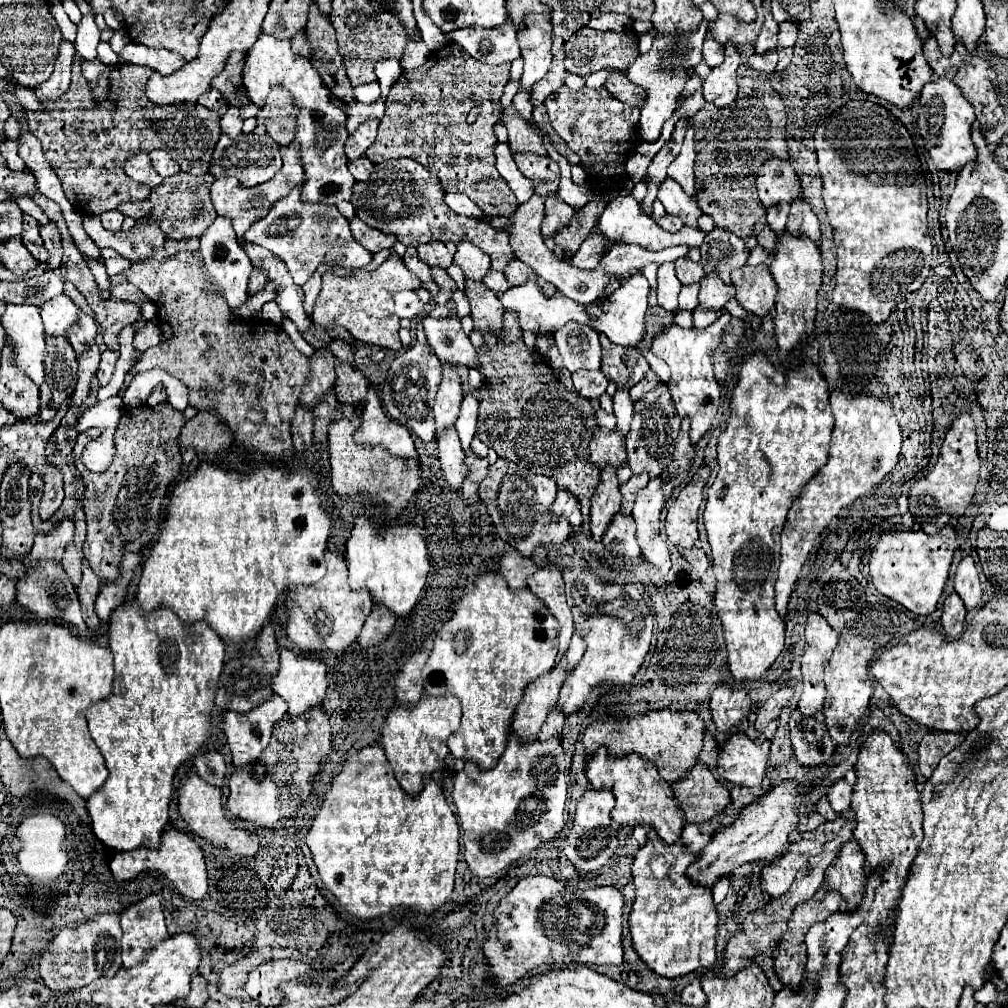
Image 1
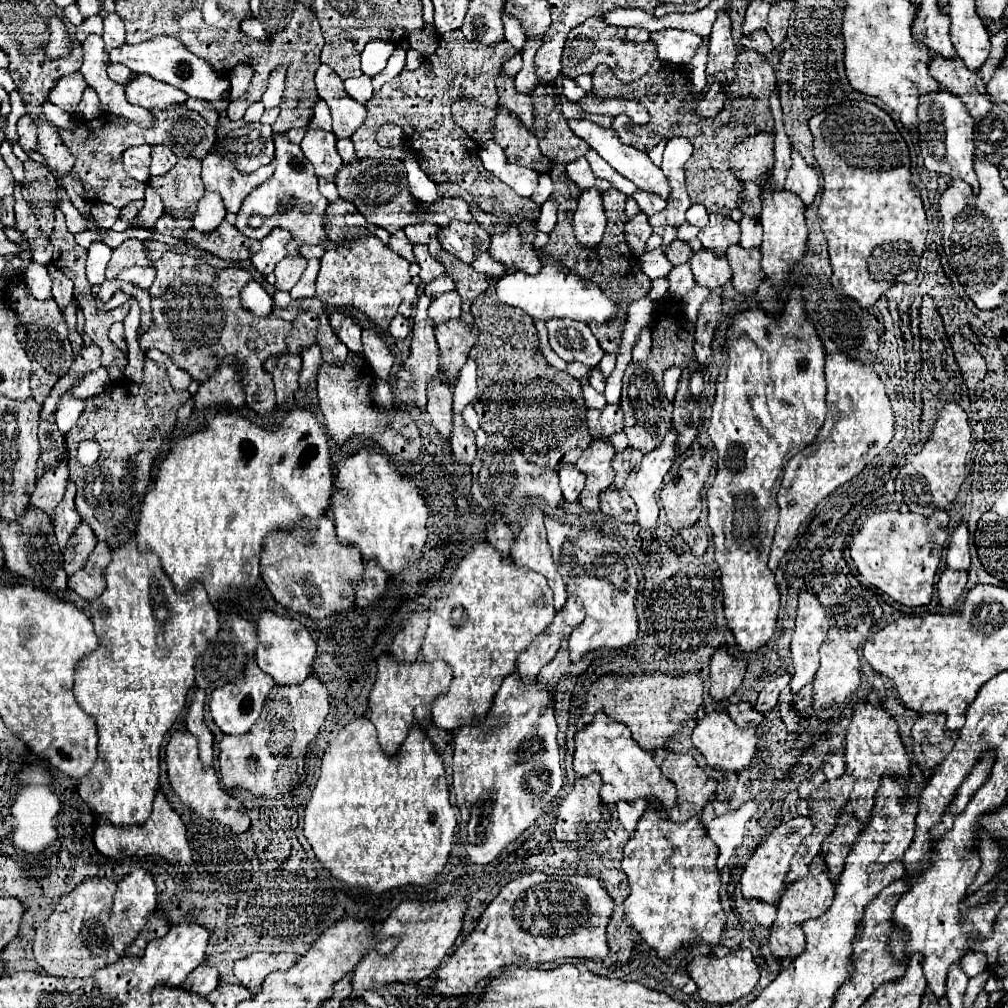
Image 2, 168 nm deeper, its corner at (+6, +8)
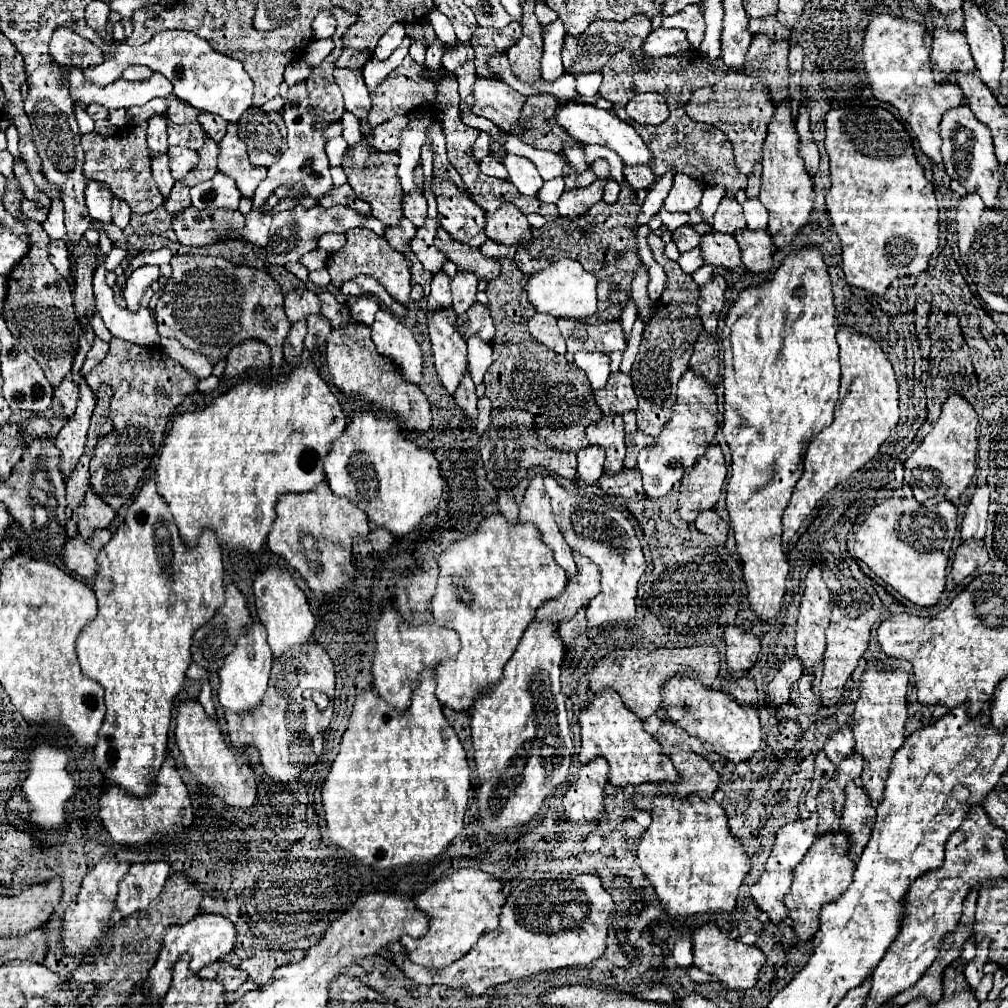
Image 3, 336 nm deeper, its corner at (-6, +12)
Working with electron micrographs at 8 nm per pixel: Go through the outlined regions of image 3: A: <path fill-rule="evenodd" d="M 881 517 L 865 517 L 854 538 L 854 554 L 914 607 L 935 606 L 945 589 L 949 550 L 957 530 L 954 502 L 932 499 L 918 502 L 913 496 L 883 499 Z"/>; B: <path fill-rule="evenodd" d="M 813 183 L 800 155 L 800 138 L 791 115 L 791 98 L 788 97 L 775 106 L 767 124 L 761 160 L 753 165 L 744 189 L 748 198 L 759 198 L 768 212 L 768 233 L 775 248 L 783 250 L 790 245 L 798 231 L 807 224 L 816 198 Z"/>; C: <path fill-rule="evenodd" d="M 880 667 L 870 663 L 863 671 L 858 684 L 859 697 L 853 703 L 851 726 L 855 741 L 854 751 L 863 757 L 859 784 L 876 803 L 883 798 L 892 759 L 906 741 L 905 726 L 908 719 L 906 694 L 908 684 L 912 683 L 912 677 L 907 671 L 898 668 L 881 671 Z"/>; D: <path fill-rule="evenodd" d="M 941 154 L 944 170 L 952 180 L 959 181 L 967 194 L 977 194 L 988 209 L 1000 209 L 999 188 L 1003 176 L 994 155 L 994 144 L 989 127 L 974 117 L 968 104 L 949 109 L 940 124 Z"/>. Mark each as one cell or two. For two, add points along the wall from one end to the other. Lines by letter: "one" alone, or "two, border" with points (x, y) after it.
A: one
B: two, border (760, 161), (761, 182), (758, 197)
C: one
D: one

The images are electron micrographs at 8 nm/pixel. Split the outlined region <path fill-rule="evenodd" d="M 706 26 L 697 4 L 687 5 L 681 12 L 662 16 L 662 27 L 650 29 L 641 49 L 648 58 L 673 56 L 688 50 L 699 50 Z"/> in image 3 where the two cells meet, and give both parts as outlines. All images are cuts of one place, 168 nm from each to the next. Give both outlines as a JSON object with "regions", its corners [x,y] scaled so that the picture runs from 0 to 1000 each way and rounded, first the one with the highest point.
{"regions":[[[[691,4],[682,5],[676,12],[666,16],[657,16],[657,27],[677,29],[685,48],[690,51],[695,46],[700,30],[696,10]]],[[[654,27],[654,29],[645,29],[644,36],[640,37],[636,49],[643,58],[651,58],[683,52],[686,48],[682,35],[677,29]]]]}

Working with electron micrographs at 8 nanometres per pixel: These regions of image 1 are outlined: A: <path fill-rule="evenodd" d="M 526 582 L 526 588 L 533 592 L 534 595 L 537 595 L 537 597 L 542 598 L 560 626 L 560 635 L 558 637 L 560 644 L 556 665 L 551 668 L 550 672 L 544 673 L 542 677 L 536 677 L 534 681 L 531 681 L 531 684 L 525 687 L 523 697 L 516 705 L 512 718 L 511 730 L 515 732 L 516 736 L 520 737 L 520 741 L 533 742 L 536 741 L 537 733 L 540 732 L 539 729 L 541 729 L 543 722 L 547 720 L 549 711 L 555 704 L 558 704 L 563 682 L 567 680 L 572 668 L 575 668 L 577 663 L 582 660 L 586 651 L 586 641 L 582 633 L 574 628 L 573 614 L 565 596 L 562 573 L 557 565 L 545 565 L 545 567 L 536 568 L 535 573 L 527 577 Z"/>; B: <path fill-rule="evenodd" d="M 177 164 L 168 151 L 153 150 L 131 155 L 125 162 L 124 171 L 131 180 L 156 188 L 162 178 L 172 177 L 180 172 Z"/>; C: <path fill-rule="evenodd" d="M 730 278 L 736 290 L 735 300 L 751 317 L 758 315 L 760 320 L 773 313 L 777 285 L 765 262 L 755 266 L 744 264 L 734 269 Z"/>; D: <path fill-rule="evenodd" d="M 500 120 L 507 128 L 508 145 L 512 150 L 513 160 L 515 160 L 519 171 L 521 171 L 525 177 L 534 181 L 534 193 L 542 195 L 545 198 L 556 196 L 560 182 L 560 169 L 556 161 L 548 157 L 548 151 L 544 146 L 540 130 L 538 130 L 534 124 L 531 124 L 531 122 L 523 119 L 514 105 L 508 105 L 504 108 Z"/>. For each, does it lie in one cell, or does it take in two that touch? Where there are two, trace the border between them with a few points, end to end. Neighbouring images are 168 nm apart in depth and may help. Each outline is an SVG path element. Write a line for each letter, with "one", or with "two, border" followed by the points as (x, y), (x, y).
A: two, border (574, 628), (567, 647), (557, 662)
B: two, border (148, 152), (152, 167), (161, 178)
C: one
D: two, border (512, 151), (529, 151), (547, 155)

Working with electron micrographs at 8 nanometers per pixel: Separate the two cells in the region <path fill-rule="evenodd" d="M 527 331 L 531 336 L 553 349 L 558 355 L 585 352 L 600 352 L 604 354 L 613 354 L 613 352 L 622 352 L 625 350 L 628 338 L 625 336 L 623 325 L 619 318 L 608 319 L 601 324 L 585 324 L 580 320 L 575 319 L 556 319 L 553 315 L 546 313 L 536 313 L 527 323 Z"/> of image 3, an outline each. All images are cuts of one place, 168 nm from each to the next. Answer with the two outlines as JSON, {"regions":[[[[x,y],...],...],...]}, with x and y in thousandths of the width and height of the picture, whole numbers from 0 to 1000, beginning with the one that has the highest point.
{"regions":[[[[533,310],[523,320],[523,328],[530,336],[549,346],[554,352],[561,352],[563,342],[554,324],[554,316],[542,311]]],[[[557,315],[554,322],[564,350],[580,348],[604,352],[619,348],[622,342],[623,335],[614,315],[588,322],[575,317]]]]}

